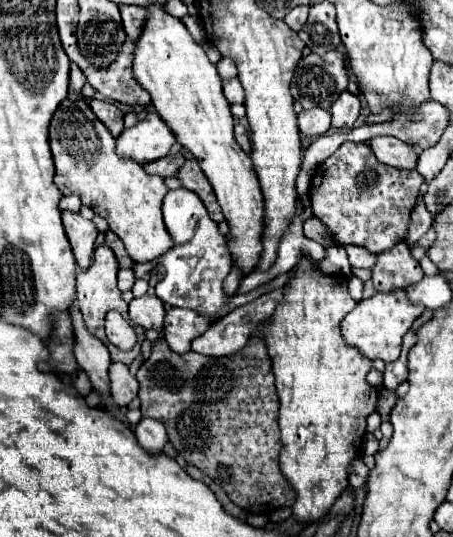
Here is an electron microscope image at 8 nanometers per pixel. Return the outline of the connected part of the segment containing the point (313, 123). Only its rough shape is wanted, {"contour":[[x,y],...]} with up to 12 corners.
{"contour":[[323,107],[301,111],[299,129],[319,137],[331,129],[331,113]]}

